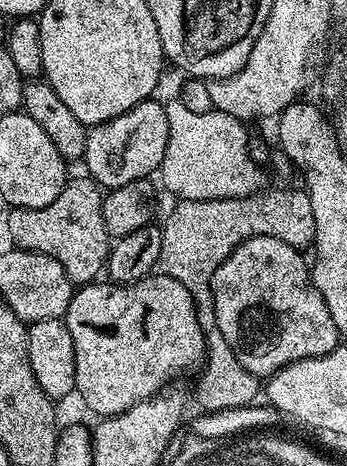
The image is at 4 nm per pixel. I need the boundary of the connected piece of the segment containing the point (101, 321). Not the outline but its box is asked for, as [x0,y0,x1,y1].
[62,274,205,417]

